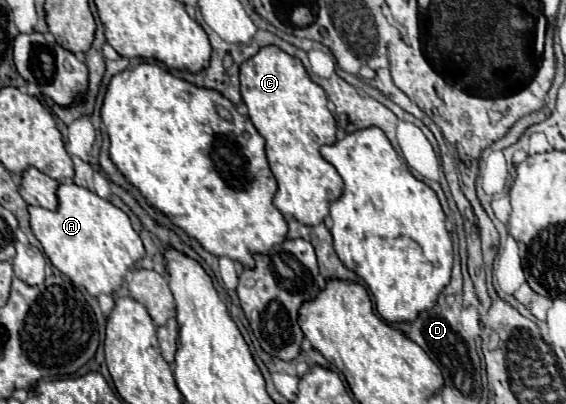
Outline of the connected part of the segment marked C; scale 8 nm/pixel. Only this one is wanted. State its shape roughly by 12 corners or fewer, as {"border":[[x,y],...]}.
{"border":[[265,46],[239,68],[279,184],[273,204],[313,226],[343,192],[325,90]]}

